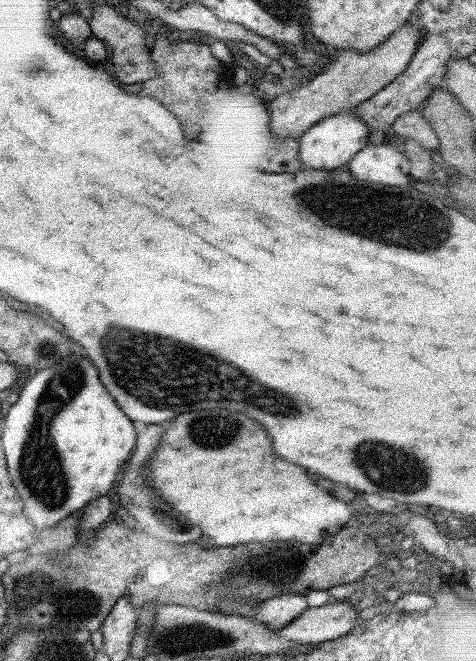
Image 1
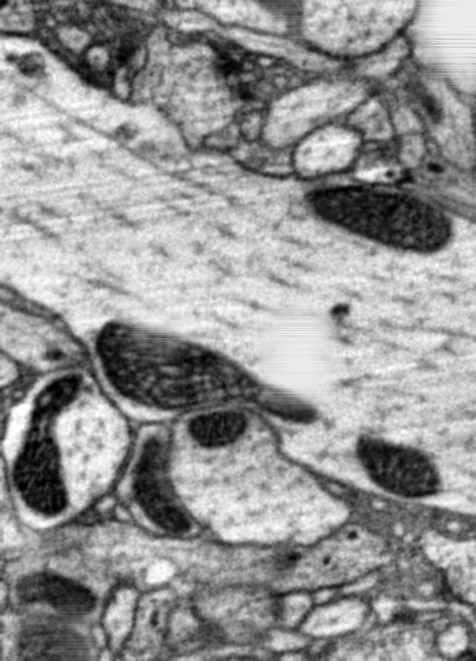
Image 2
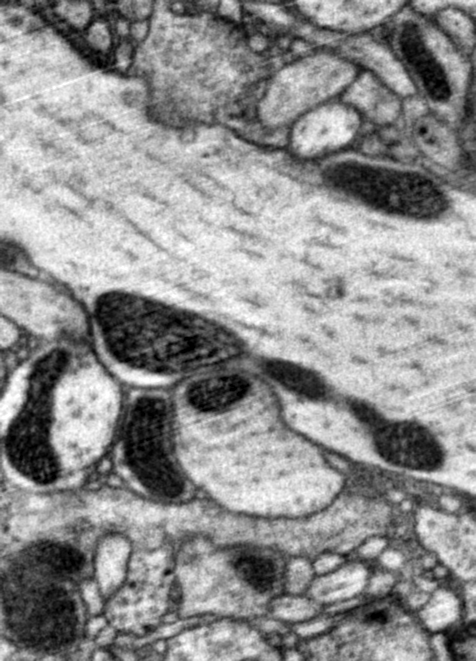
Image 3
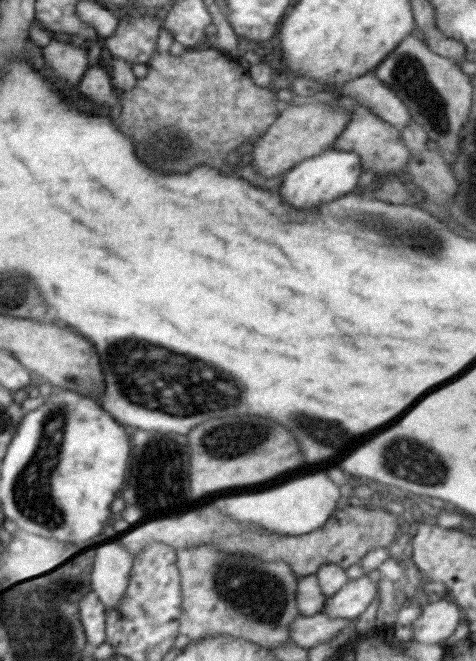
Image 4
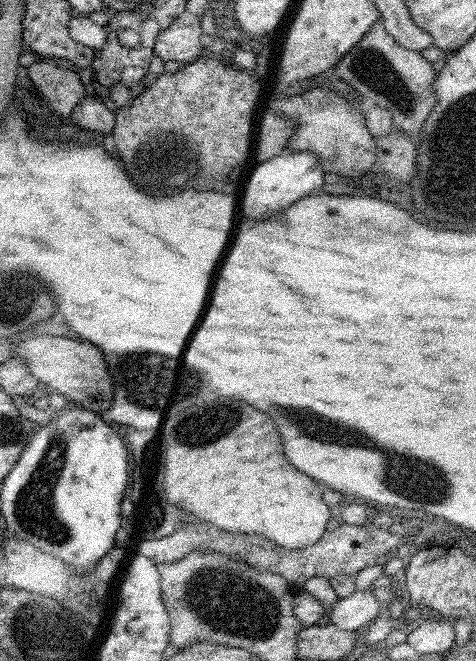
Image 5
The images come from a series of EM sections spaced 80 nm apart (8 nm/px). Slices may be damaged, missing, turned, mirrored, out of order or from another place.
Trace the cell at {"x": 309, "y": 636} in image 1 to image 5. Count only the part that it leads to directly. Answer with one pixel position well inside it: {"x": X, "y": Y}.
{"x": 354, "y": 613}

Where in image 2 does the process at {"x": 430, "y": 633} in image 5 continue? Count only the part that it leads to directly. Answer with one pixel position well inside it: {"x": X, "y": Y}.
{"x": 453, "y": 643}

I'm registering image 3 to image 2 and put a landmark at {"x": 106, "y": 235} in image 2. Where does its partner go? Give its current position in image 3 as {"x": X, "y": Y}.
{"x": 107, "y": 201}

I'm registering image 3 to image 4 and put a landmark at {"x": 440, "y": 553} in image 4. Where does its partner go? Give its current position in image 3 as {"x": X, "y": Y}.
{"x": 441, "y": 539}

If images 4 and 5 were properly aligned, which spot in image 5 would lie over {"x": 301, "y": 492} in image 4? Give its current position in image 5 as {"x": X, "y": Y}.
{"x": 292, "y": 515}

